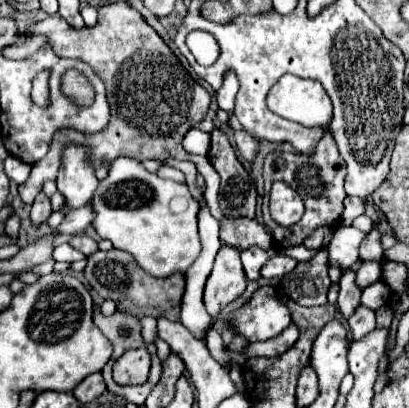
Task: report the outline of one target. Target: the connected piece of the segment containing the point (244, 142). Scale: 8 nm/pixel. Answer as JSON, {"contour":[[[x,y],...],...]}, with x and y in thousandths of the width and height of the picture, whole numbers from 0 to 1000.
{"contour":[[[572,319],[575,355],[582,358],[592,387],[616,402],[621,387],[626,387],[626,368],[631,368],[631,338],[626,333],[611,333],[606,324],[597,319]]]}

